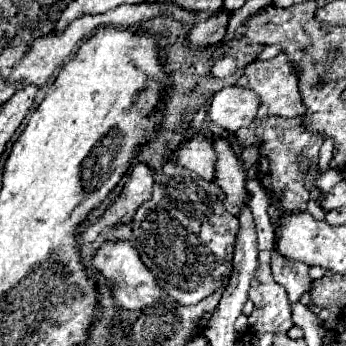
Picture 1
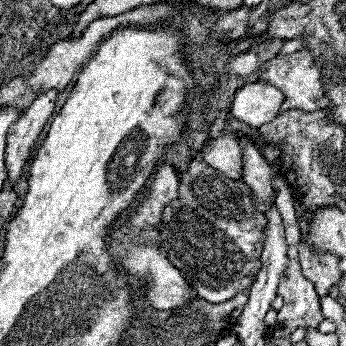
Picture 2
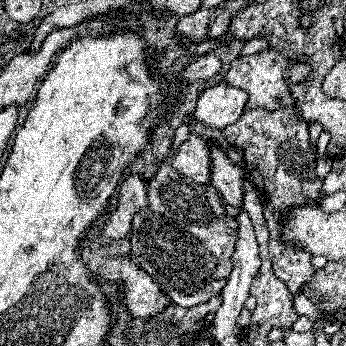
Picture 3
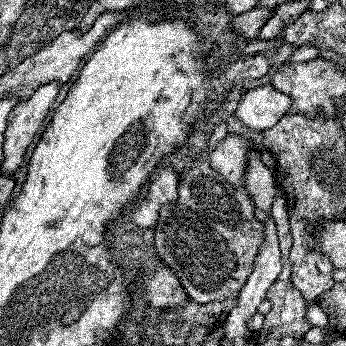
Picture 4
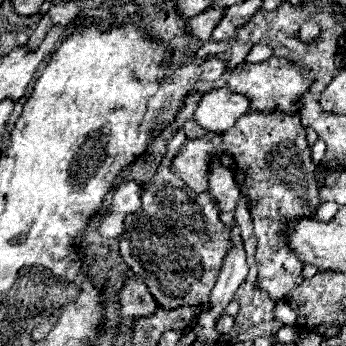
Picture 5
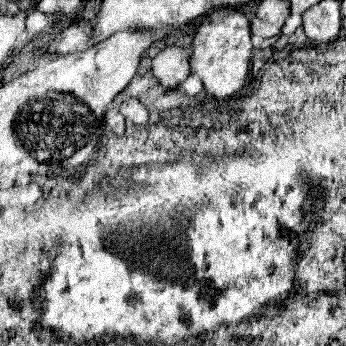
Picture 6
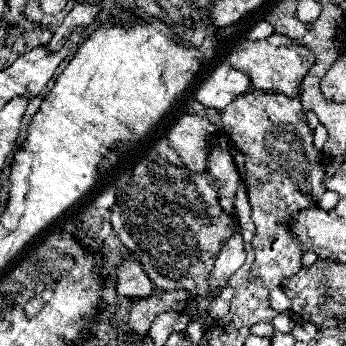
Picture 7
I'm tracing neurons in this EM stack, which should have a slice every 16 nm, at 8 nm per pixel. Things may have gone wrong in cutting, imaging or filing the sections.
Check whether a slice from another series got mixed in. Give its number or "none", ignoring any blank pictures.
6

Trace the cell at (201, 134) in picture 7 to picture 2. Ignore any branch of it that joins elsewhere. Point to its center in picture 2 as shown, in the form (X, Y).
(224, 153)

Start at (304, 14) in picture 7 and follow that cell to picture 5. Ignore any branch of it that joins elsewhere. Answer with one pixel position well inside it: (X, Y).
(310, 31)

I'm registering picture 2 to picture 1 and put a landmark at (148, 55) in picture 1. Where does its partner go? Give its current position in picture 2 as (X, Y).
(168, 54)

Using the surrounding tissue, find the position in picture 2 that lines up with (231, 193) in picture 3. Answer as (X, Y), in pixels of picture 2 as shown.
(264, 192)

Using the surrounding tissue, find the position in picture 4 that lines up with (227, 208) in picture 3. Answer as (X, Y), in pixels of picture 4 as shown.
(254, 210)

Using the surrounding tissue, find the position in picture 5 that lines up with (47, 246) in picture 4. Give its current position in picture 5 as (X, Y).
(13, 262)

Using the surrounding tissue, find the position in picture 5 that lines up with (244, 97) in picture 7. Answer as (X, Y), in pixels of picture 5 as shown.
(246, 118)

